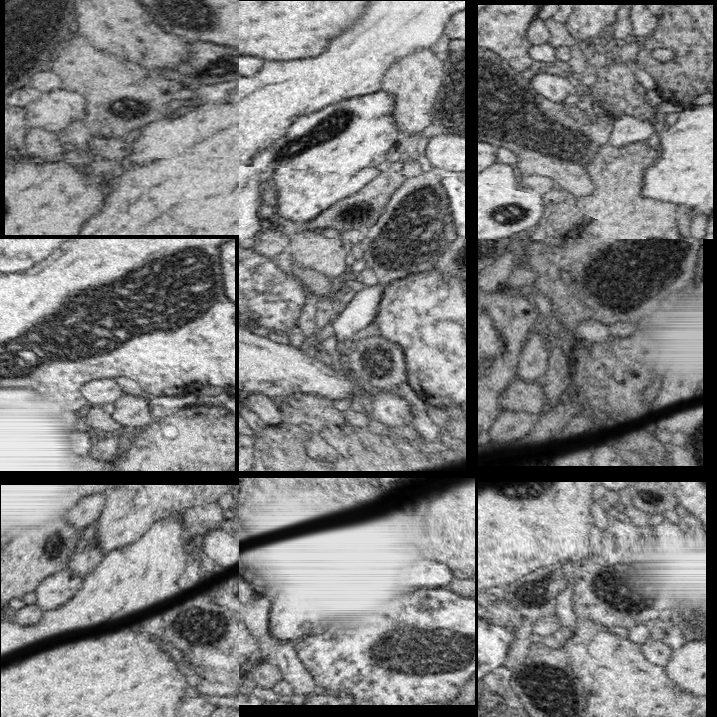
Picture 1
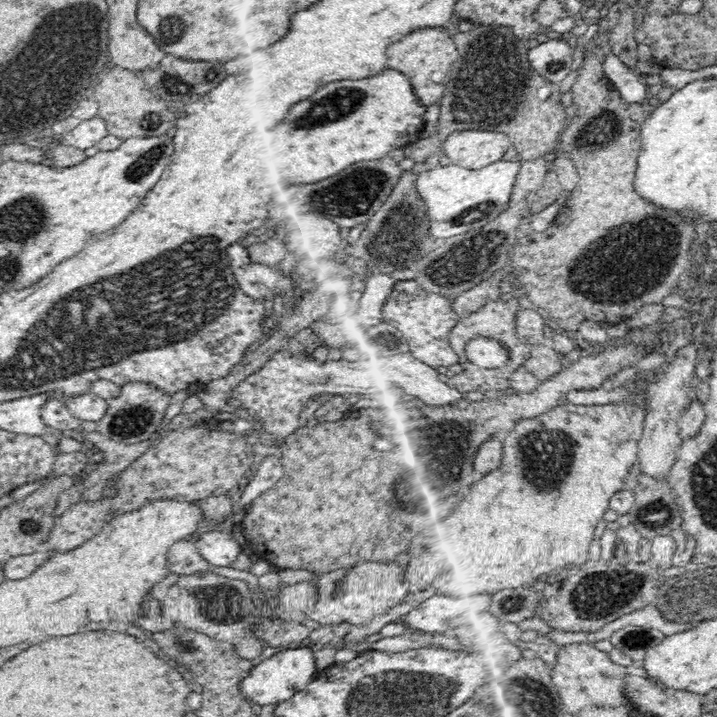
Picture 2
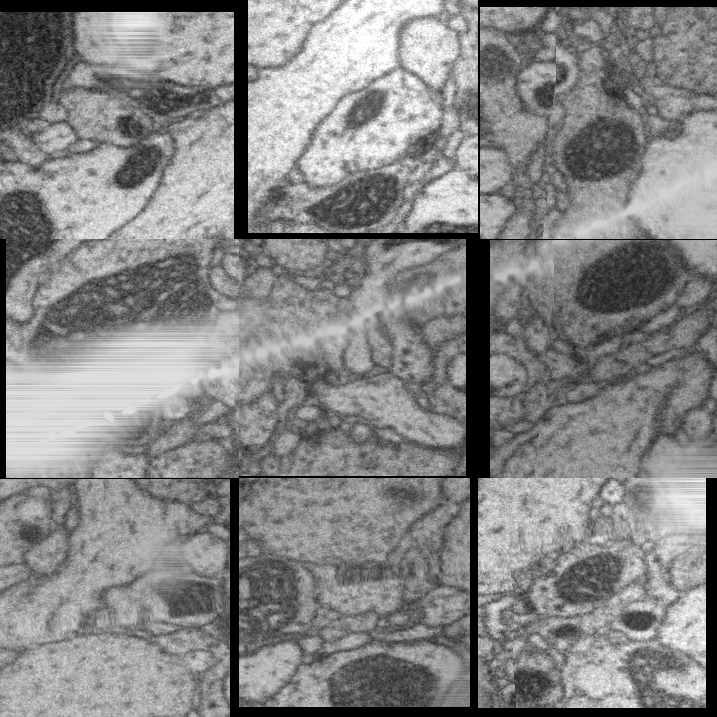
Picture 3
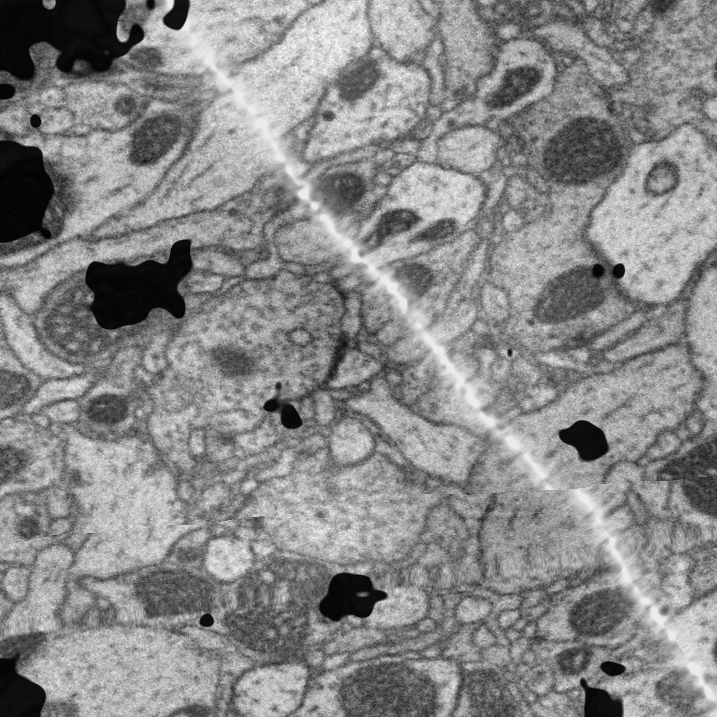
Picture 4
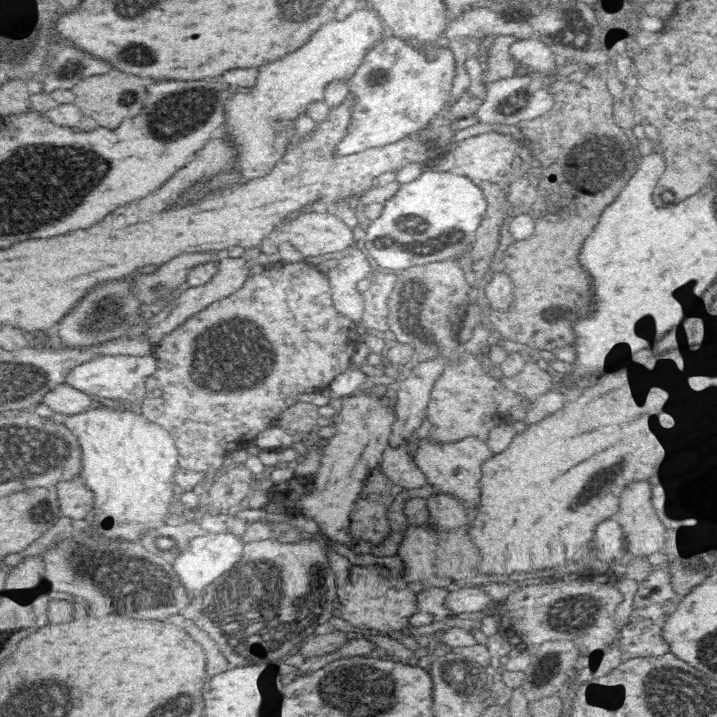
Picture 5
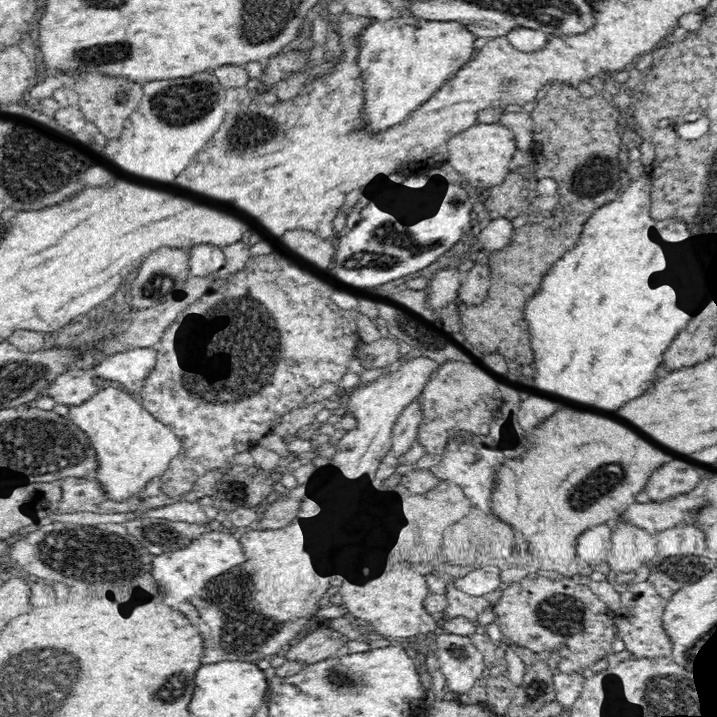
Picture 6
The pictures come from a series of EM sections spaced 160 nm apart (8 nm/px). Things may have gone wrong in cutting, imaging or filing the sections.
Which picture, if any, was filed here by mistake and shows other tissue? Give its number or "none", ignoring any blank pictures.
none

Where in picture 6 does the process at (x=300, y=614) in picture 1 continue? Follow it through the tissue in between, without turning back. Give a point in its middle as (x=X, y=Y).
(x=227, y=692)

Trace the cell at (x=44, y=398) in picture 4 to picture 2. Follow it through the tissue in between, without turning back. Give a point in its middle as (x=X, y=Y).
(x=21, y=416)

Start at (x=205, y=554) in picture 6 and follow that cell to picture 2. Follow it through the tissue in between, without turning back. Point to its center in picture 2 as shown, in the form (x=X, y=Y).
(x=221, y=549)

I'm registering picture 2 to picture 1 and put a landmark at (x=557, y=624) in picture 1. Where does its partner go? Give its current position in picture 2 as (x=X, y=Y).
(x=544, y=630)

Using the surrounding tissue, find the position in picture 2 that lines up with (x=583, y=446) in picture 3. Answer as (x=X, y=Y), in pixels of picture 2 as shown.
(x=575, y=451)

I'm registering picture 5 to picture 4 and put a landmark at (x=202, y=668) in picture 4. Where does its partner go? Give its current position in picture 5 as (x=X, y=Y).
(x=185, y=664)

